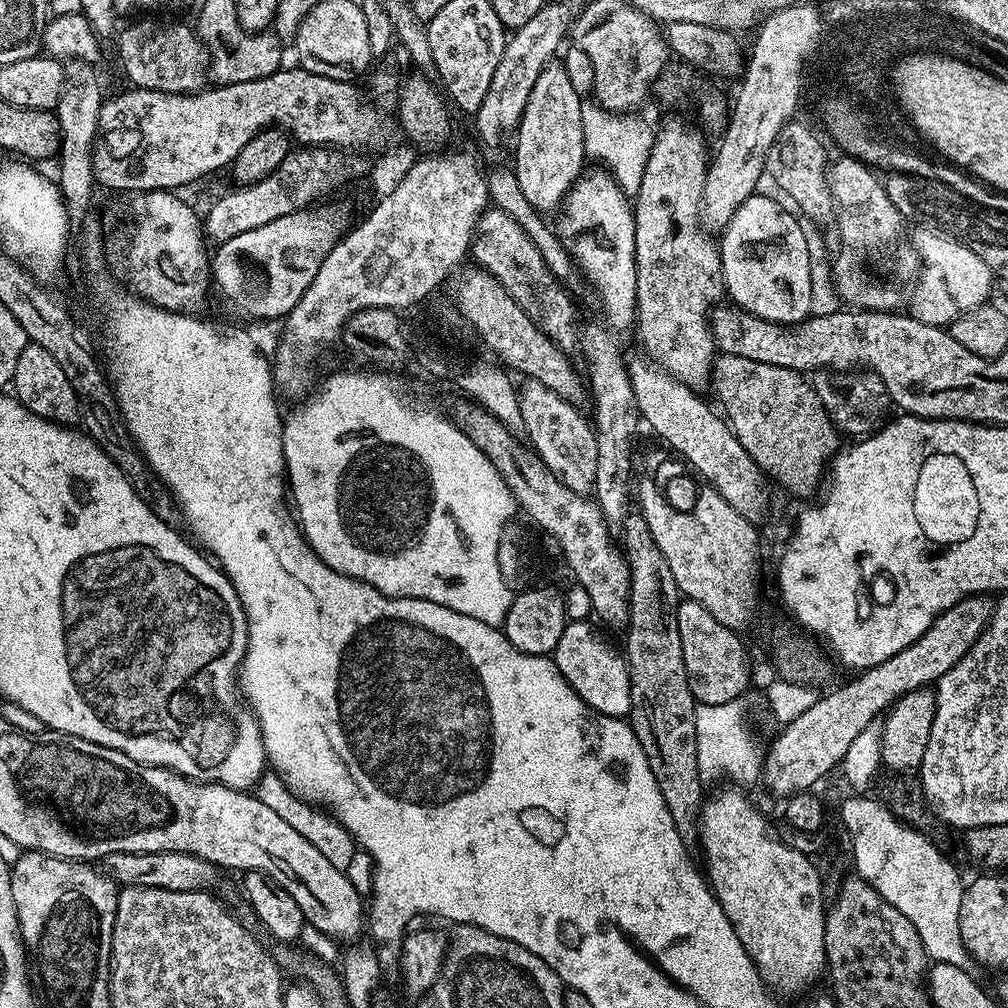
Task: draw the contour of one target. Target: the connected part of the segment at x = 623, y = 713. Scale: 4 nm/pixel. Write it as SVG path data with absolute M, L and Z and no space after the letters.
M569 621L552 653L552 661L564 681L587 703L604 716L627 717L631 713L627 659L620 655L594 630L591 621Z

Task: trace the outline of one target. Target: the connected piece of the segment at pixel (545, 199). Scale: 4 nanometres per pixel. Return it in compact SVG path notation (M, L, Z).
M560 62L548 64L530 90L519 127L514 132L514 171L522 194L537 213L559 209L585 167L581 105L581 93L570 86L570 78Z

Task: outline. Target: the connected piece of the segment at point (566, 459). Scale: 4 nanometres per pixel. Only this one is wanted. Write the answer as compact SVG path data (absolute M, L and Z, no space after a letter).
M531 378L523 381L519 389L520 409L522 410L522 422L524 423L524 432L528 436L527 443L534 449L539 463L543 464L548 471L554 474L554 478L560 484L564 484L571 492L579 494L591 493L595 486L595 475L598 467L598 442L596 441L596 432L590 423L589 417L584 417L574 405L571 399L565 398L561 393L555 392L552 388L546 388L542 382Z

